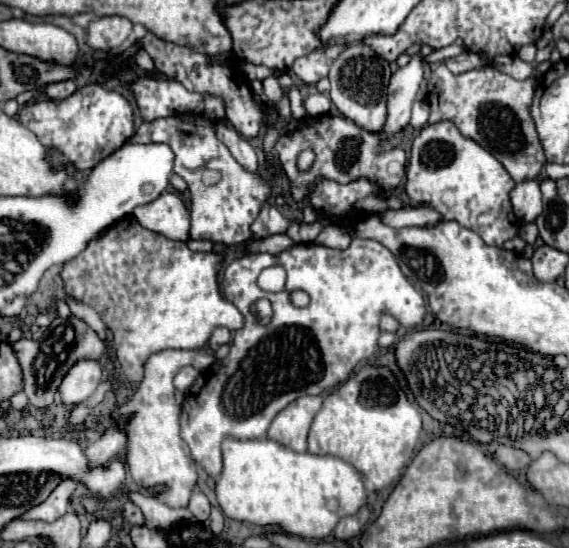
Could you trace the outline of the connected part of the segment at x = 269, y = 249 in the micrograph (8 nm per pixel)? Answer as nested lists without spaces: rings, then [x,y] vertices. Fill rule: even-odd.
[[[272,235],[268,239],[260,239],[260,241],[254,241],[248,249],[250,251],[264,251],[264,253],[270,253],[274,257],[278,257],[282,251],[294,247],[296,243],[288,237],[288,235]]]

